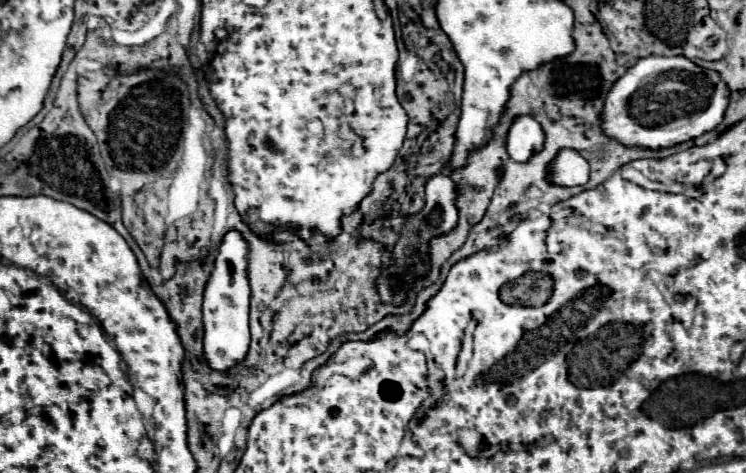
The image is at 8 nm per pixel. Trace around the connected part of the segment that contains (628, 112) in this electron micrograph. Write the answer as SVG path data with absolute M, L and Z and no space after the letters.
M646 56L646 58L640 58L612 86L602 112L604 132L626 146L646 146L654 150L668 148L714 130L724 118L728 98L730 98L730 88L726 86L726 82L720 78L718 72L700 68L686 56Z

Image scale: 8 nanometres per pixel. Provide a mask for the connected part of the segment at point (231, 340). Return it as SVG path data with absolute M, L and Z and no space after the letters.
M232 230L224 236L220 252L216 256L214 272L204 290L204 358L212 370L226 372L244 362L250 346L248 328L248 298L250 286L246 276L248 246L242 236Z

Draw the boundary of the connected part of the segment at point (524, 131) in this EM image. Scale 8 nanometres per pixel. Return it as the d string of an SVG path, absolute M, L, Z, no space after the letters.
M520 116L514 120L508 132L508 154L514 162L528 162L536 152L544 146L544 132L542 126L530 118Z

